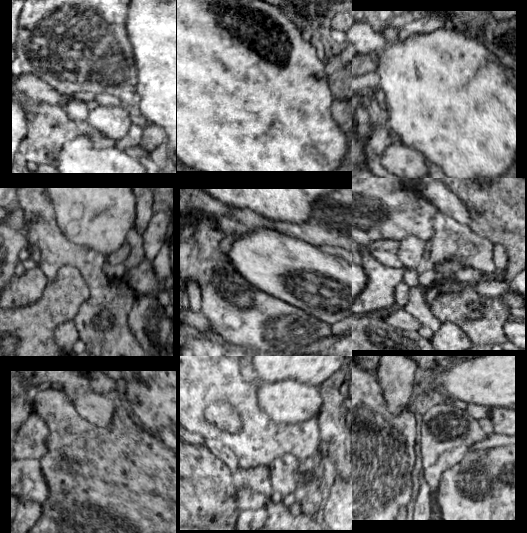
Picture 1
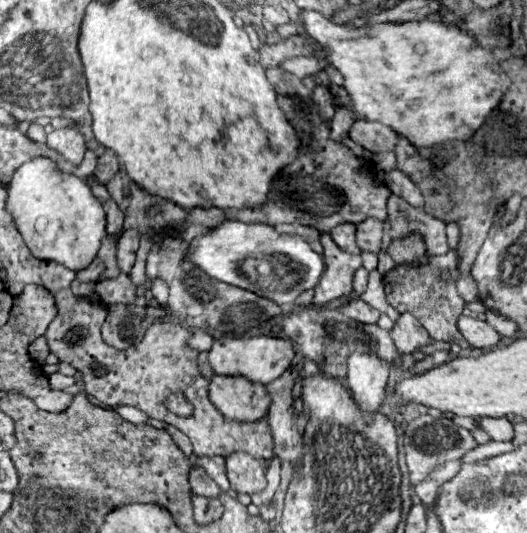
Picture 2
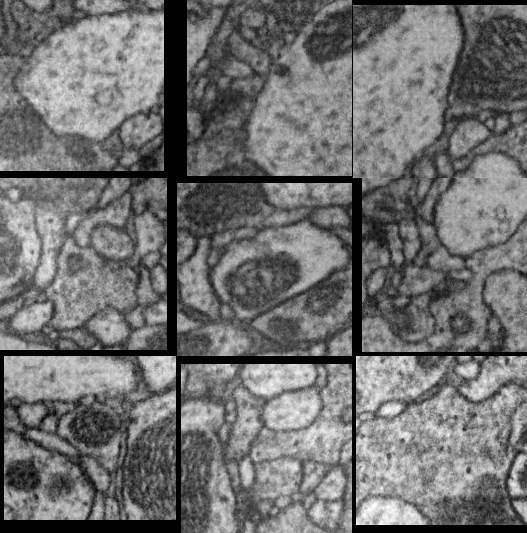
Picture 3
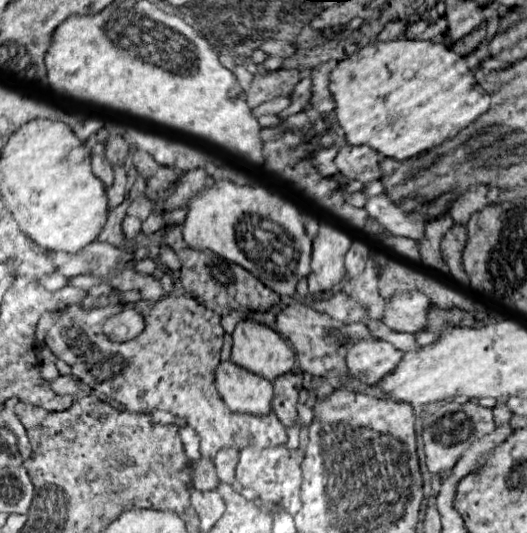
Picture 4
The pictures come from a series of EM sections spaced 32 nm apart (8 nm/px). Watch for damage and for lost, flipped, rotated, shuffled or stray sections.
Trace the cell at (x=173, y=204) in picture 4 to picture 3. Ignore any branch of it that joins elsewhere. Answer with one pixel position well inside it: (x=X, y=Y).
(x=335, y=217)

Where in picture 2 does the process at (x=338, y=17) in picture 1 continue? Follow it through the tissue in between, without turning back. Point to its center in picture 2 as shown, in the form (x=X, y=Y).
(x=277, y=15)

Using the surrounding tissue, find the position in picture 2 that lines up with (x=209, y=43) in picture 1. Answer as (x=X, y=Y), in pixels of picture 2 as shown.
(x=155, y=40)

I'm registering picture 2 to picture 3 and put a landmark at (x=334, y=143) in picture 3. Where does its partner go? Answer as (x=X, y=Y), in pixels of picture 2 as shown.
(x=203, y=140)

